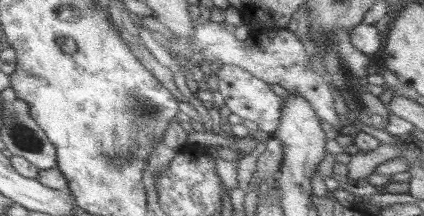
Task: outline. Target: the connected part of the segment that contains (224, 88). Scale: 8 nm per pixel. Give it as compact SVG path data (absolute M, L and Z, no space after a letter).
M222 65L217 72L217 79L218 91L231 113L238 115L240 119L248 119L248 121L256 123L262 131L270 134L275 131L281 116L283 101L270 89L268 84L257 79L257 77L252 77L242 68L232 65Z

